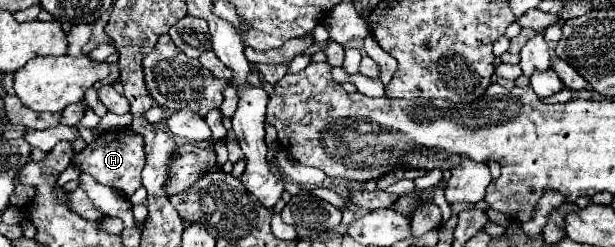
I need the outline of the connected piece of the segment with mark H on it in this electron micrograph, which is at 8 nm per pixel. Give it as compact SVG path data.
M133 129L99 133L83 153L77 153L73 157L73 163L77 163L81 171L95 177L97 183L109 185L111 189L129 197L135 189L141 187L141 169L145 167L145 151L143 151L141 135L133 133Z

